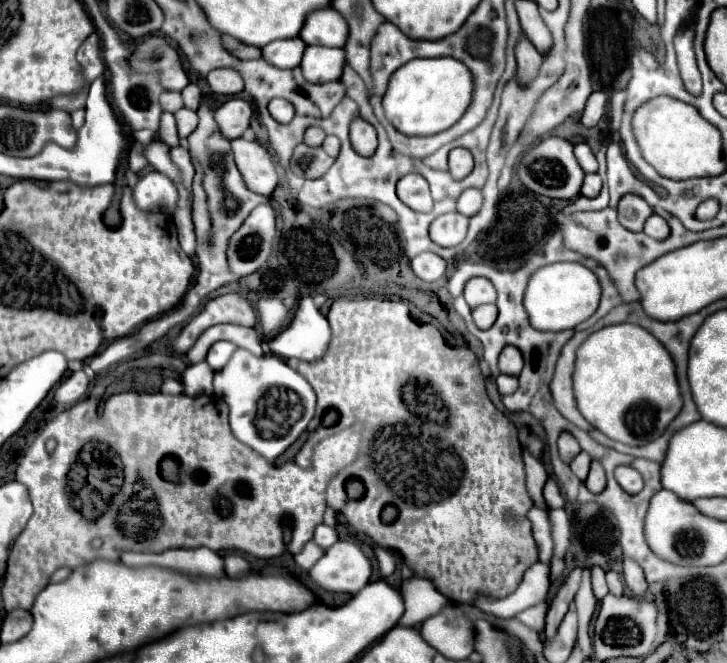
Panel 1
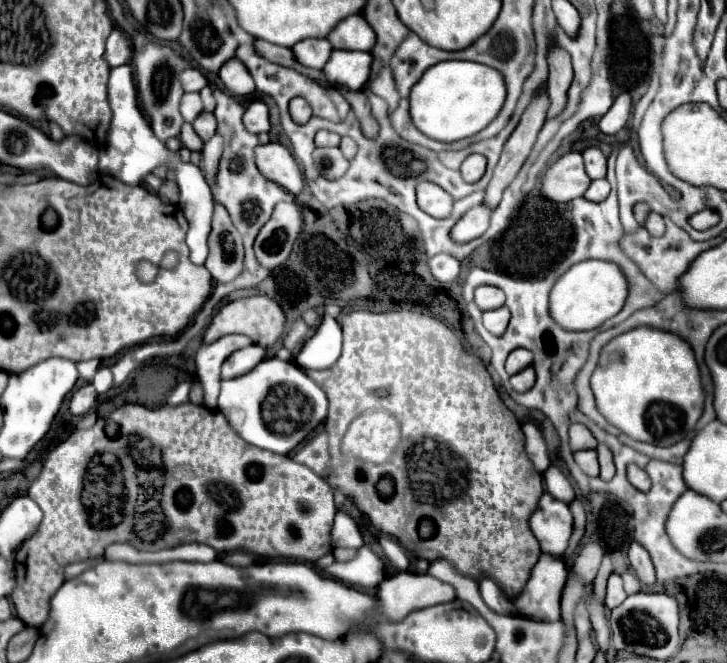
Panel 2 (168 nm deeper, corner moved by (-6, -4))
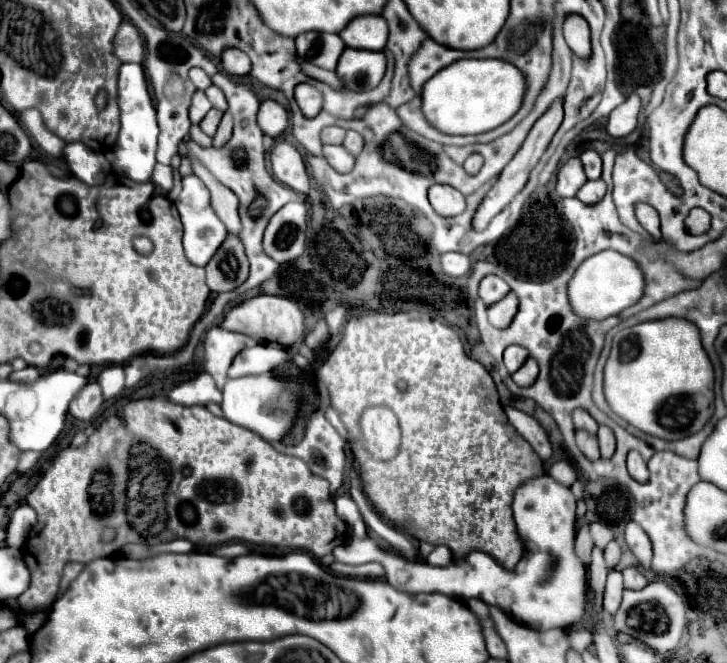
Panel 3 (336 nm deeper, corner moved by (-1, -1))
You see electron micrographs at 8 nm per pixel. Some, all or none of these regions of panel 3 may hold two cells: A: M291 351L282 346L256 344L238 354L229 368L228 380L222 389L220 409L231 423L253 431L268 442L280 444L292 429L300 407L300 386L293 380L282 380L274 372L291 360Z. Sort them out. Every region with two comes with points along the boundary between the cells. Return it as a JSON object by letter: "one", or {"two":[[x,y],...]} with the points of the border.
{"A":{"two":[[273,372],[250,375],[228,378]]}}

